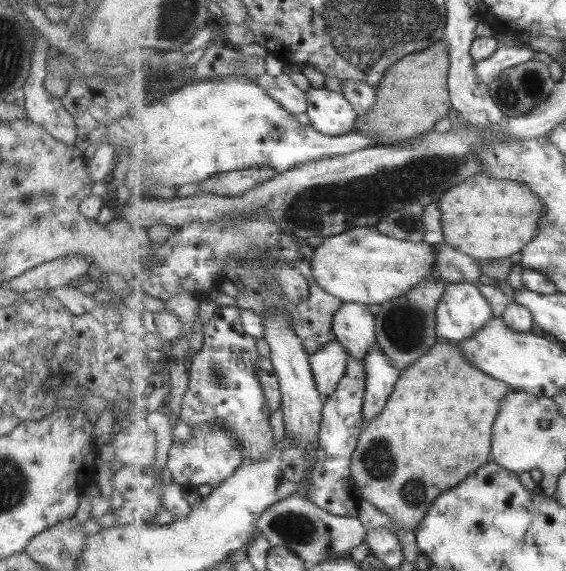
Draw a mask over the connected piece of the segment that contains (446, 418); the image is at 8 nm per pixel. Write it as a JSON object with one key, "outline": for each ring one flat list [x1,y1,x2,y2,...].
{"outline":[[439,339,429,353,409,371,403,371,397,389,379,417,371,420,360,435,352,457,352,478,361,490,361,501,370,502,385,513,400,529,416,531,435,501,449,489,458,487,474,472,491,461,491,431,497,419,501,399,509,387,467,363,458,342]]}

